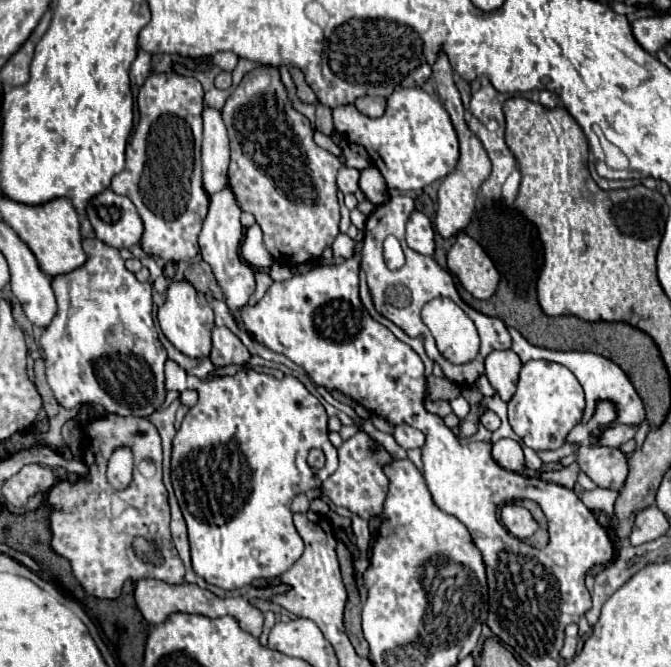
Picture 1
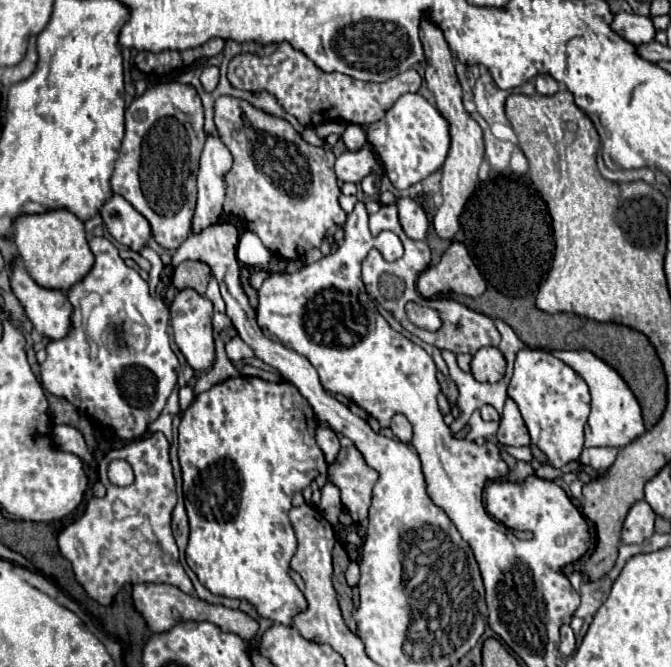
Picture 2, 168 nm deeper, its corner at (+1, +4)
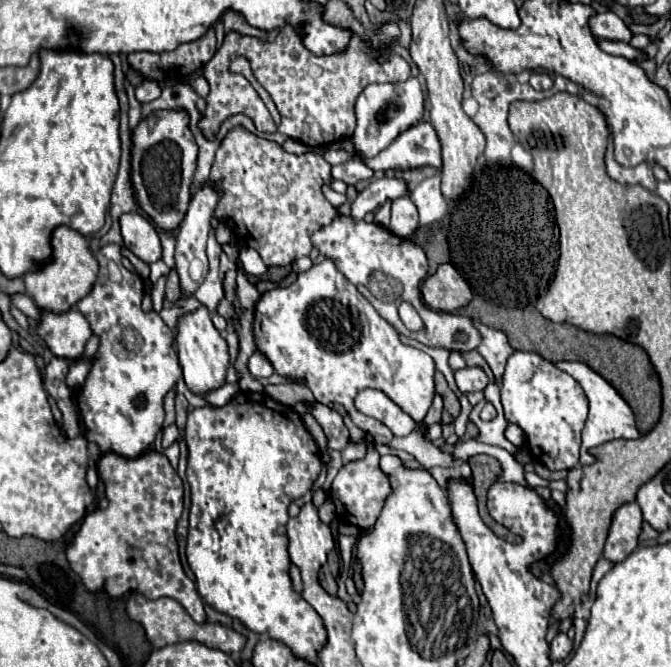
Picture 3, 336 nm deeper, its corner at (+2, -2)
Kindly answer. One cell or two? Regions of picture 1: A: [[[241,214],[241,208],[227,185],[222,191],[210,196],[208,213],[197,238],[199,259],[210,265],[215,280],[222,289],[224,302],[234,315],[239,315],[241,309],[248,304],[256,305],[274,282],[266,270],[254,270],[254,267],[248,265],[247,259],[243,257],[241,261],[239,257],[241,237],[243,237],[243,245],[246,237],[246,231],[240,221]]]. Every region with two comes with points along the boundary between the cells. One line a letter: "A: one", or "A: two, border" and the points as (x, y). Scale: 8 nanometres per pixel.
A: two, border (256, 270), (254, 272), (255, 288), (249, 297), (248, 303)

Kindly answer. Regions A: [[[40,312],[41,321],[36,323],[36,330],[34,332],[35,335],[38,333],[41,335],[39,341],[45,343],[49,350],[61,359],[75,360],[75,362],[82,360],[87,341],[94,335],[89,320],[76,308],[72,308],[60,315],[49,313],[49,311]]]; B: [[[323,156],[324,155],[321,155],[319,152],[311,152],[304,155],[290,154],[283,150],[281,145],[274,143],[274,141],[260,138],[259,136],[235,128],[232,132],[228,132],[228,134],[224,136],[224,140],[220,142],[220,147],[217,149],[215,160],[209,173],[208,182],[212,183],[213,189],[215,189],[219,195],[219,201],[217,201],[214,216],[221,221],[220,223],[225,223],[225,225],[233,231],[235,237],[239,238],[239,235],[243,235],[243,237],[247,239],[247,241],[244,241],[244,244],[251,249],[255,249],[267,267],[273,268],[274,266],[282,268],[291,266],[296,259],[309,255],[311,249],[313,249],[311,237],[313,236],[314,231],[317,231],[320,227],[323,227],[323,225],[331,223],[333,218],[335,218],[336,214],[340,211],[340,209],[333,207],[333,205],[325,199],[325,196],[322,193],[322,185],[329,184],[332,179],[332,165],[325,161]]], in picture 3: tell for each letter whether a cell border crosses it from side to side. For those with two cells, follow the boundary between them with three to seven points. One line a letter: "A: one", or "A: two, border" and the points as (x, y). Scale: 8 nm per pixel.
A: one
B: one

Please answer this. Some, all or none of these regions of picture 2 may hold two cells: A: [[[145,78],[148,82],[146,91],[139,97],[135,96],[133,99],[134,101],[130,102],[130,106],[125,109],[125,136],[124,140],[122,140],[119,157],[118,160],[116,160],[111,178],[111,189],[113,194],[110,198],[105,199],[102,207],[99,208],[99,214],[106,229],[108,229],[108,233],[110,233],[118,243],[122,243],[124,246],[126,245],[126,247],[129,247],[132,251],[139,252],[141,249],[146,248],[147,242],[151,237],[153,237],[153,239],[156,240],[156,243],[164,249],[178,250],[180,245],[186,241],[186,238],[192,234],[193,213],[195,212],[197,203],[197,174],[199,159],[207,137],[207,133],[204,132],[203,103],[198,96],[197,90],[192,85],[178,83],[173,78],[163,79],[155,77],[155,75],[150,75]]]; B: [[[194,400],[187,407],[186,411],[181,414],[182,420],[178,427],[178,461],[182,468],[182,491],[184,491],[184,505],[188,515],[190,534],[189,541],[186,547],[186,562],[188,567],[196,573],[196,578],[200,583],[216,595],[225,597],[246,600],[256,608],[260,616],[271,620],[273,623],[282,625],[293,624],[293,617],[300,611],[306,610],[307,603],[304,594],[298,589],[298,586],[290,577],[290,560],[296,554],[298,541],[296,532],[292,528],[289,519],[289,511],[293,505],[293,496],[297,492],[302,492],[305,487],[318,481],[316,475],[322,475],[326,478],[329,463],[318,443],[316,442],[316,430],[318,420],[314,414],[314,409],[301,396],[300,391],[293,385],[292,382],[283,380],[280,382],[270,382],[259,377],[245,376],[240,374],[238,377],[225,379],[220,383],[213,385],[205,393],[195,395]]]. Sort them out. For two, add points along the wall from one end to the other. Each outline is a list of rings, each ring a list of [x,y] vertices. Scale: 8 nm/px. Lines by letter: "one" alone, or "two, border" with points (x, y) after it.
A: two, border (113, 194), (121, 194), (143, 216), (149, 224), (152, 236)
B: one

